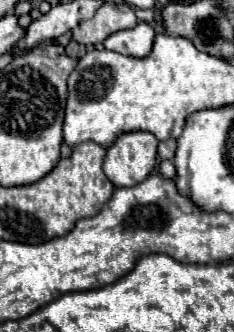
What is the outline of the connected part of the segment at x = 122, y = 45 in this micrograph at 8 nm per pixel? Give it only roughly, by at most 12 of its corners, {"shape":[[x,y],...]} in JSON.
{"shape":[[138,22],[108,36],[104,48],[122,56],[144,58],[156,32]]}

